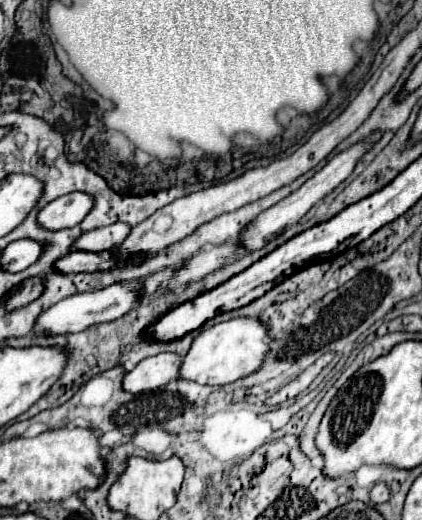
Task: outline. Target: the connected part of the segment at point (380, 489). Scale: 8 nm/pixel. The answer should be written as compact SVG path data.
M376 483L370 491L370 501L372 503L384 503L388 501L388 487L384 483Z

